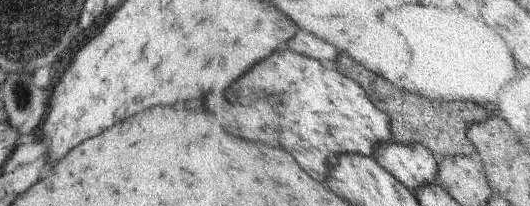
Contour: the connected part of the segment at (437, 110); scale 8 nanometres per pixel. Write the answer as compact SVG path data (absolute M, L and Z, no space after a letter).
M341 56L339 58L339 72L345 72L345 76L351 76L354 80L359 82L361 78L361 86L365 88L369 97L378 108L383 112L387 112L391 116L393 124L394 141L400 144L423 144L425 148L429 148L436 154L437 158L442 159L449 156L474 156L479 157L477 146L473 144L473 140L469 139L469 128L473 128L475 120L479 120L483 106L473 104L473 100L453 100L452 103L447 100L429 99L427 96L421 95L421 92L408 92L403 88L396 86L394 83L387 81L381 76L375 76L373 72L369 72L367 68L363 68L361 64L357 64L353 58L349 56Z

